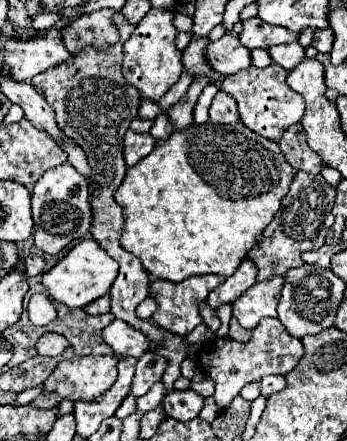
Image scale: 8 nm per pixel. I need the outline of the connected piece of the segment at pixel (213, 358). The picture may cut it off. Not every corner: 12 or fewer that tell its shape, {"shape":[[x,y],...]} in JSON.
{"shape":[[264,318],[246,344],[214,338],[198,364],[218,408],[254,380],[288,374],[302,342]]}

